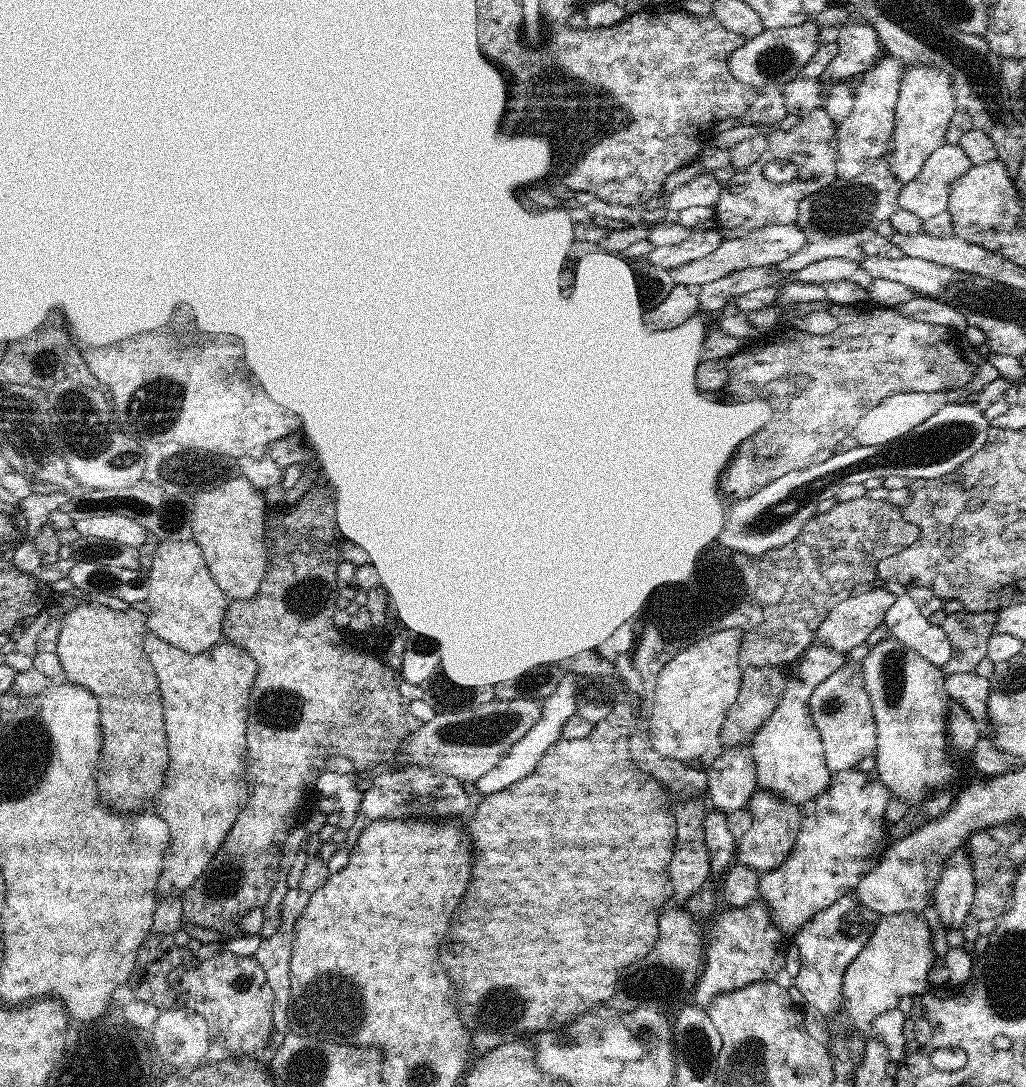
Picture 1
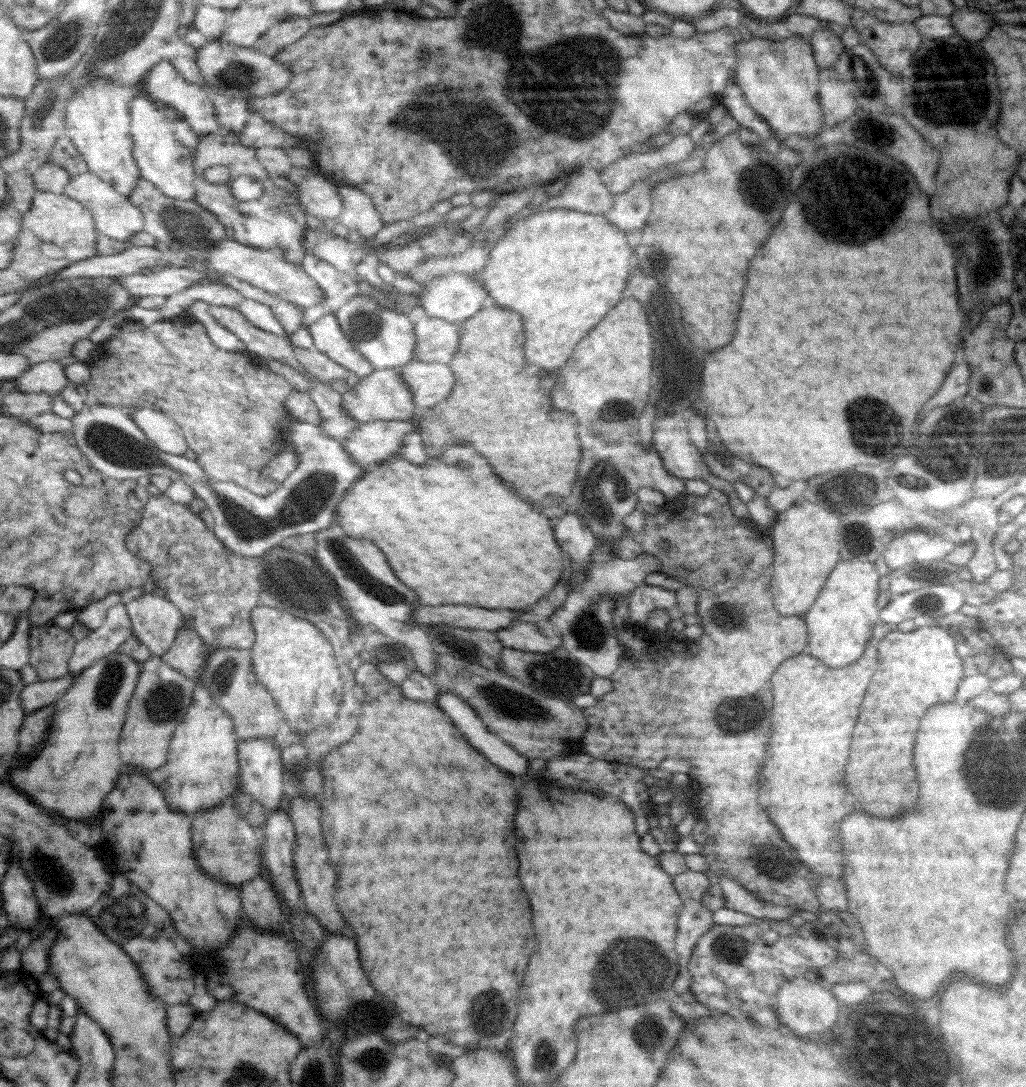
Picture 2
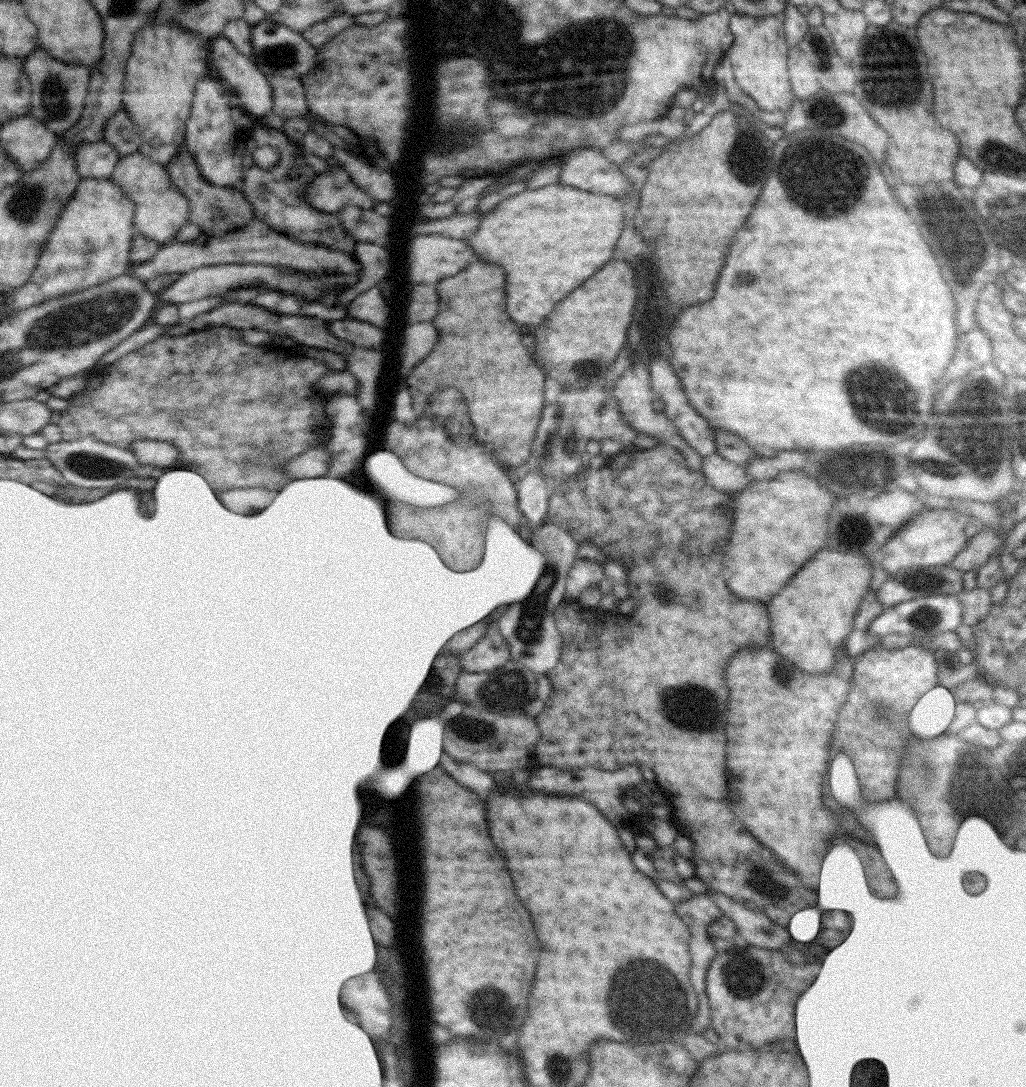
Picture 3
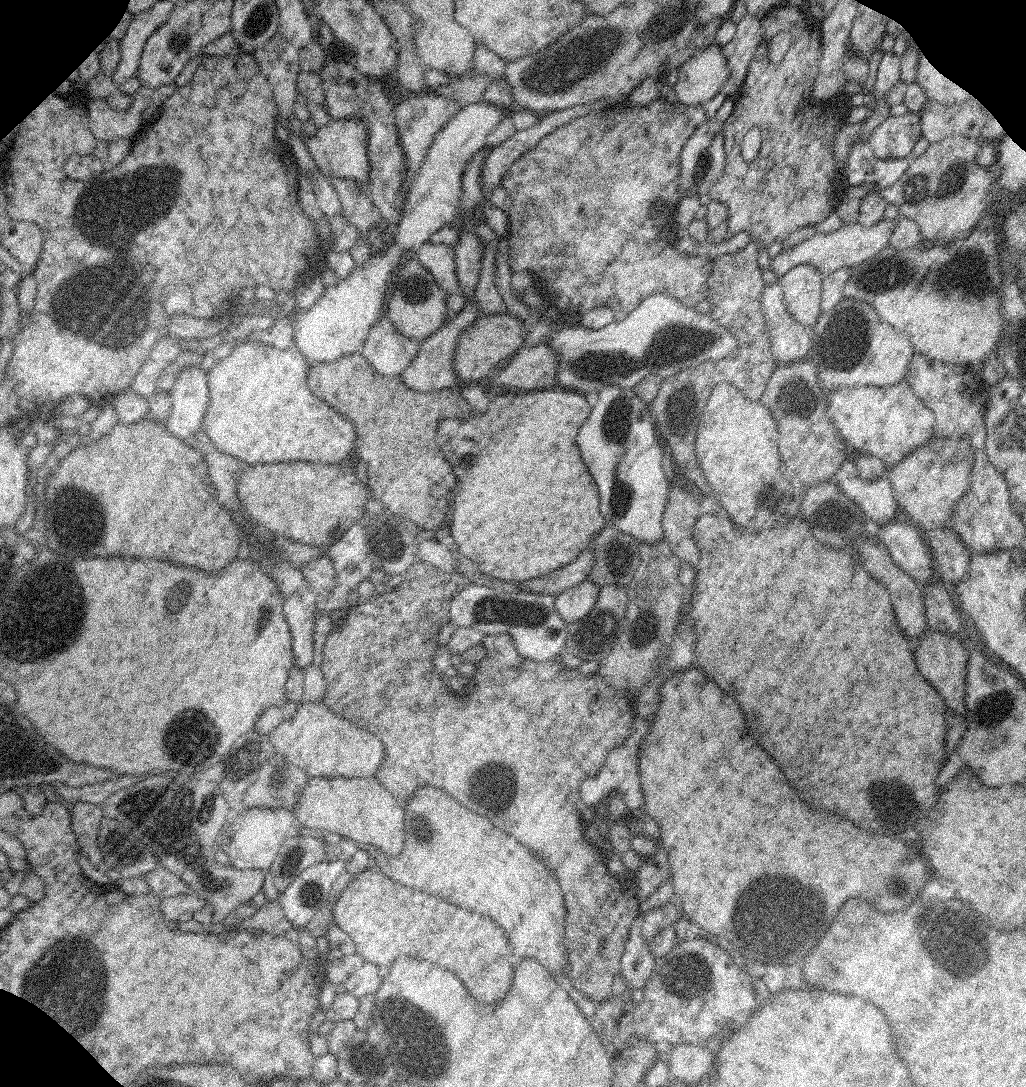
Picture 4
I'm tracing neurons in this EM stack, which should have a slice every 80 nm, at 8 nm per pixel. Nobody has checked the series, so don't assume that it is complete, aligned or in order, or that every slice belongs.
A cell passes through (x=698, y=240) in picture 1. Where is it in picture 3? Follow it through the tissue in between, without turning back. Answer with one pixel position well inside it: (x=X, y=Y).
(x=379, y=262)

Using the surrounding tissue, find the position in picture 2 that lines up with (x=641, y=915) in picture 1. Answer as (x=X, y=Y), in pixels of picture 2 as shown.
(x=370, y=935)

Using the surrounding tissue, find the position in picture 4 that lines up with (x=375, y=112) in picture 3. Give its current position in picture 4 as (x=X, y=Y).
(x=250, y=135)

